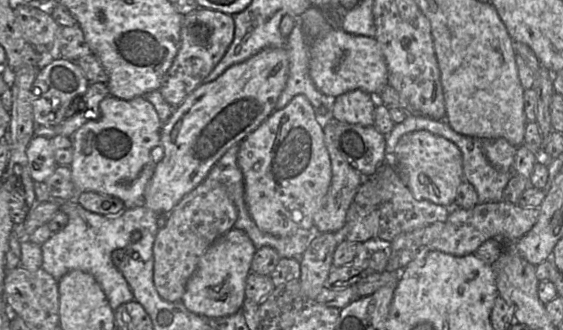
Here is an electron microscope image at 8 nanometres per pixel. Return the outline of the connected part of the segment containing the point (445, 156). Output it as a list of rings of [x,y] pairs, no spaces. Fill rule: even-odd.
[[[426,130],[412,131],[400,137],[391,160],[416,199],[446,207],[456,206],[457,188],[464,181],[464,175],[463,157],[455,143]]]

